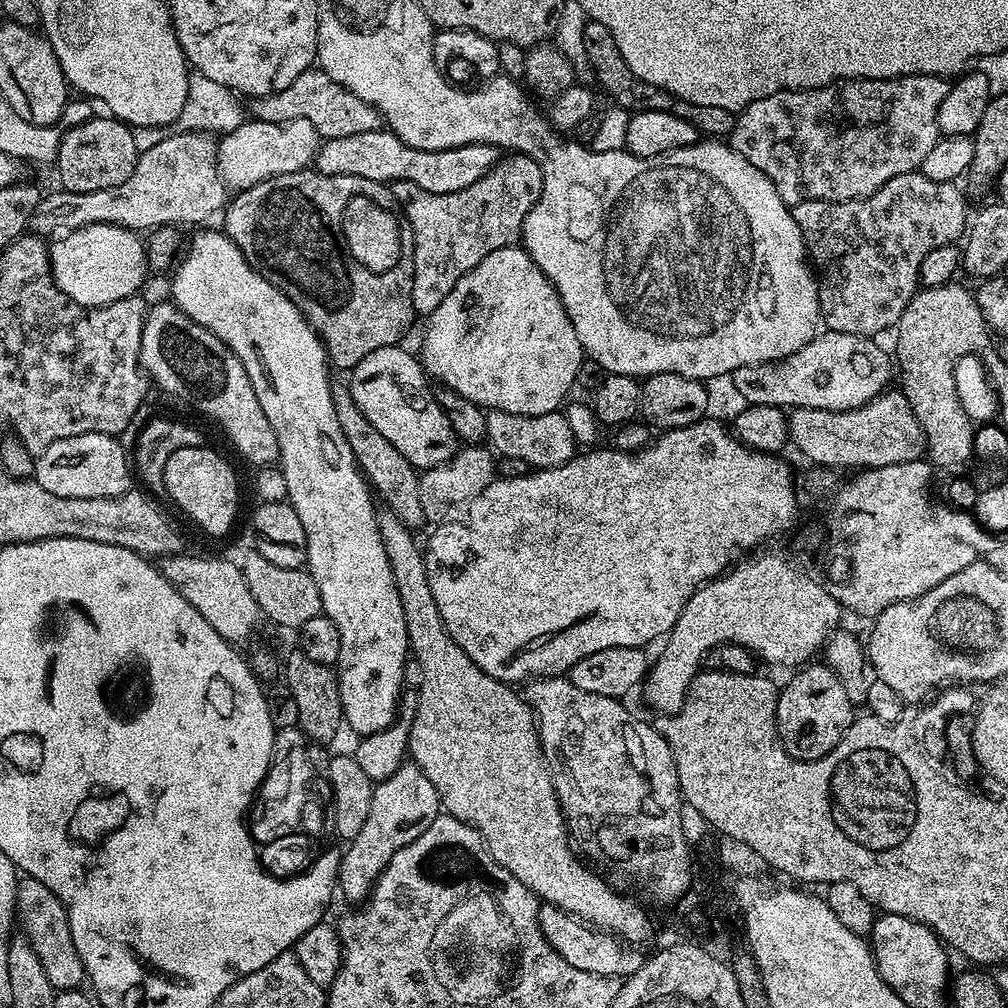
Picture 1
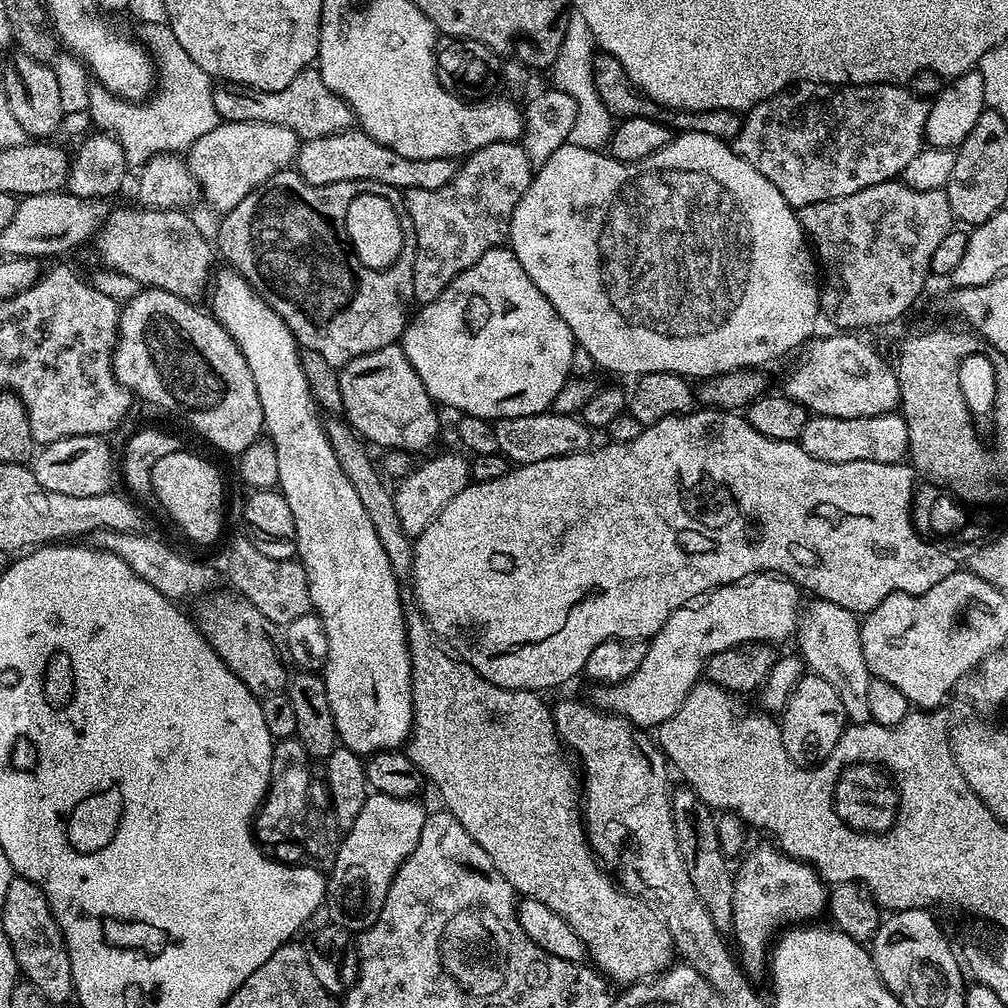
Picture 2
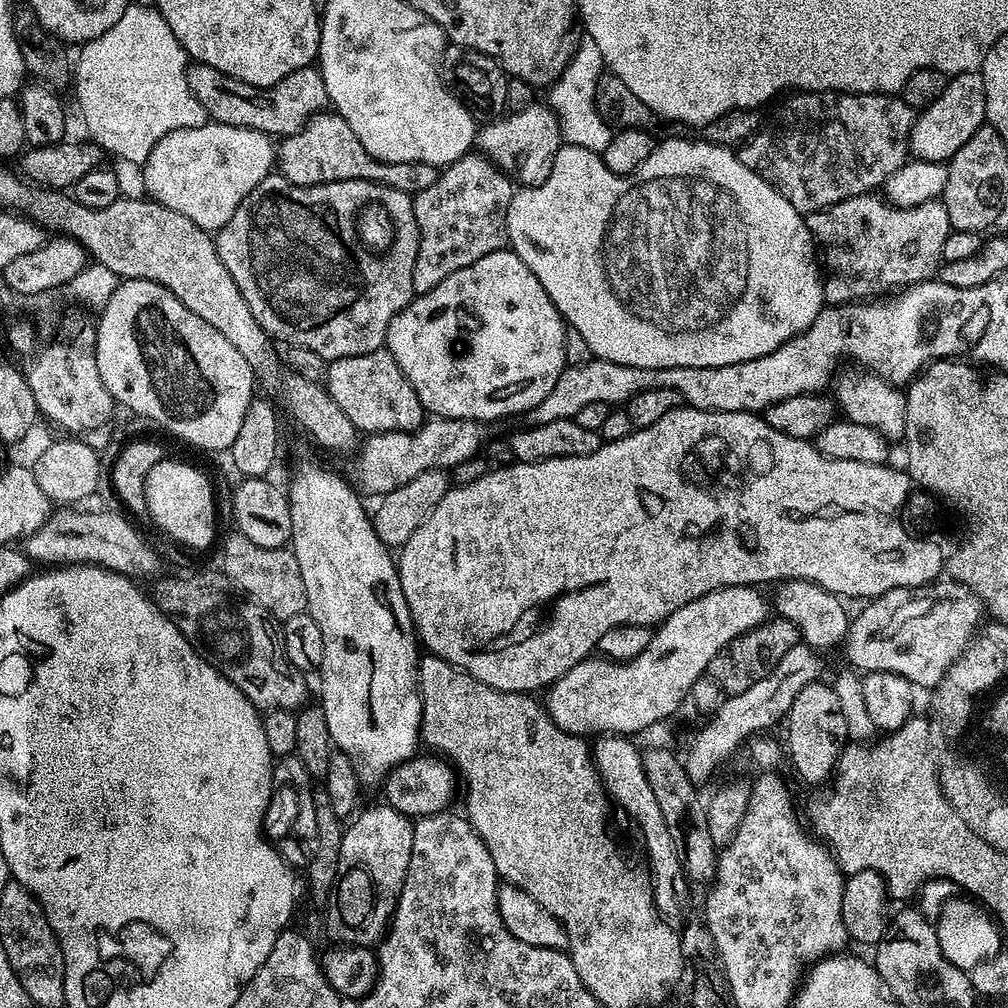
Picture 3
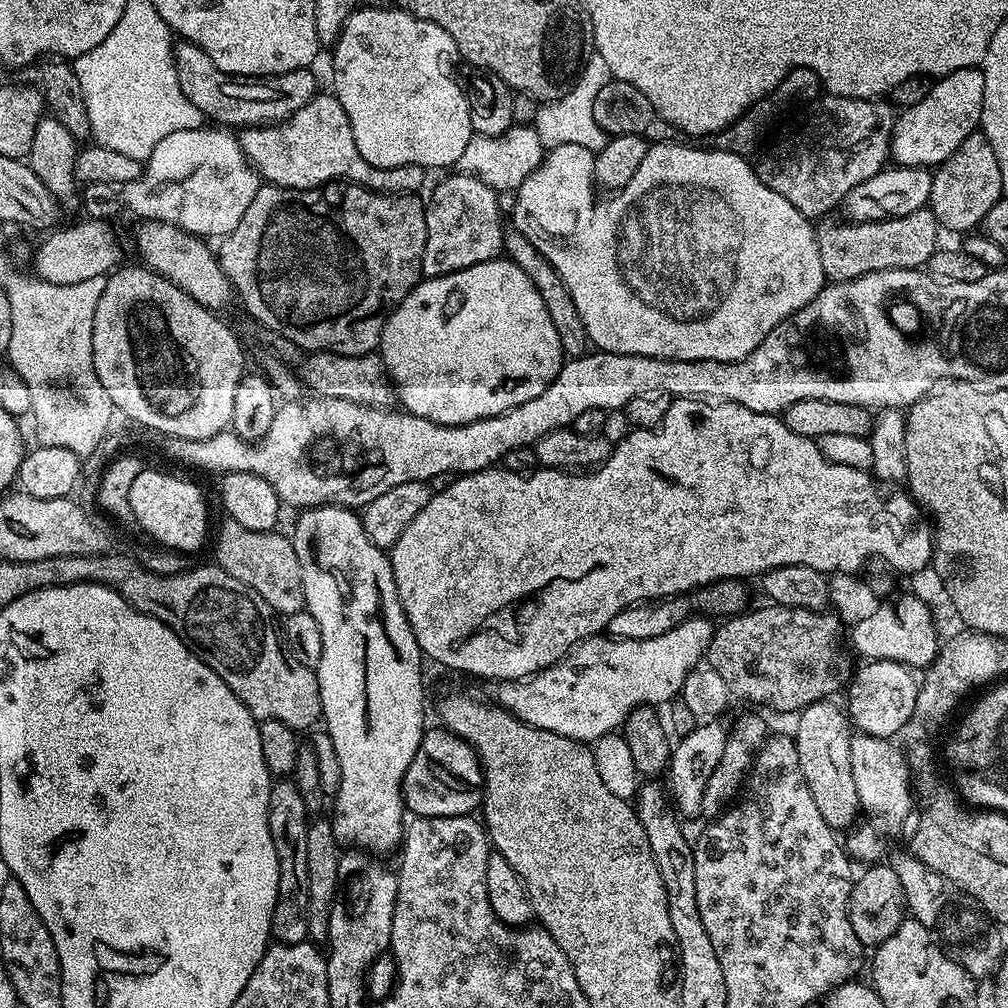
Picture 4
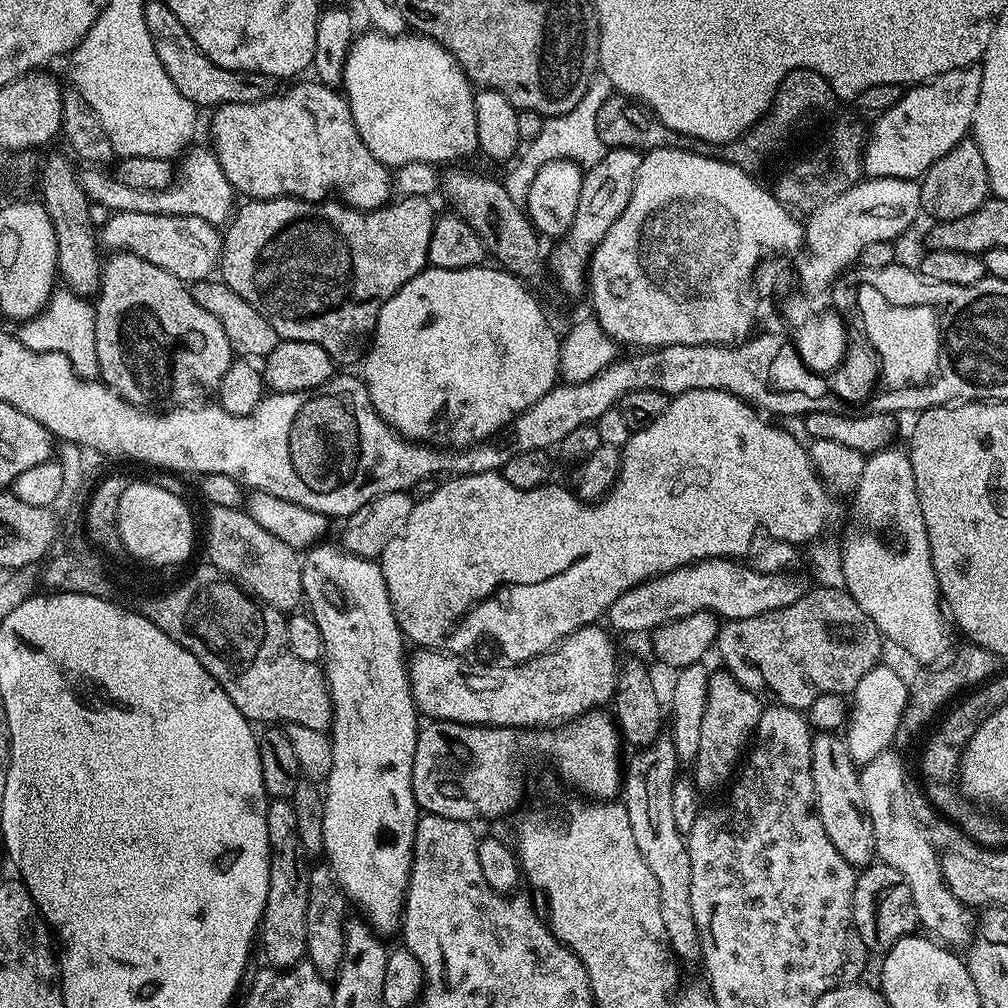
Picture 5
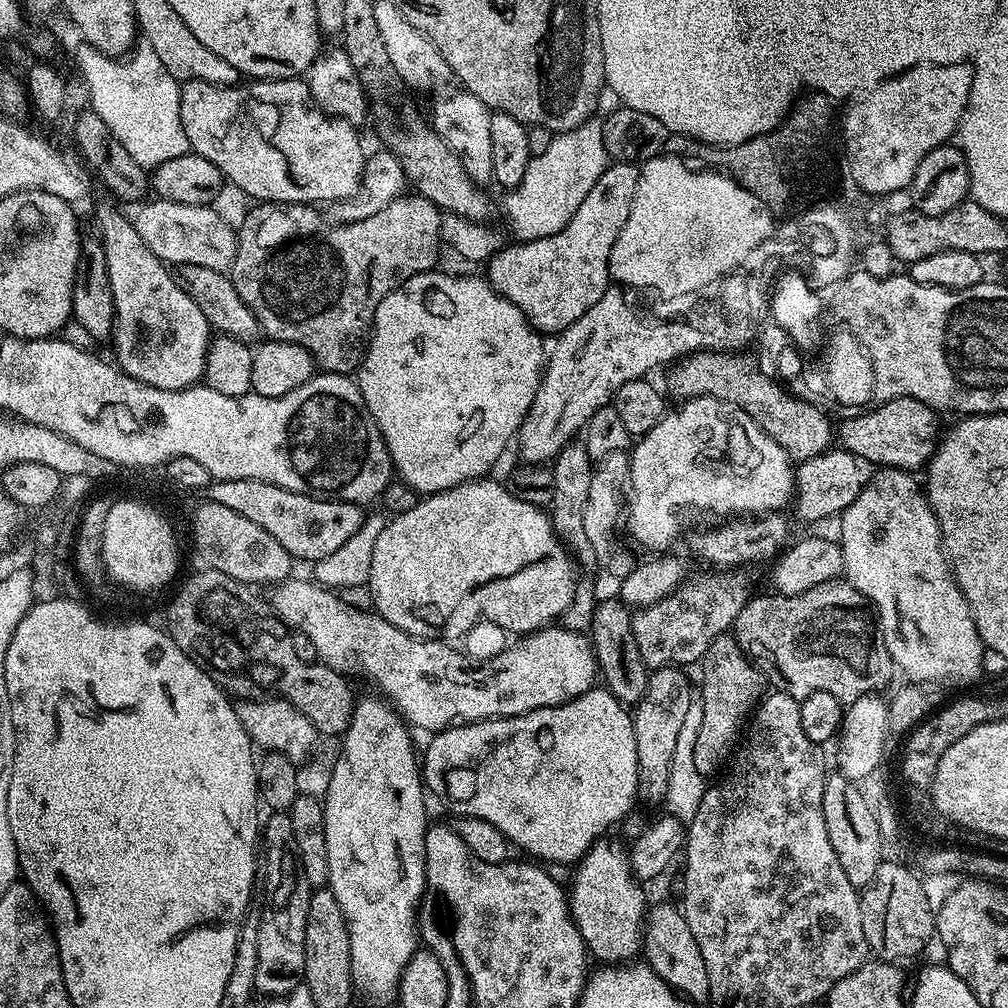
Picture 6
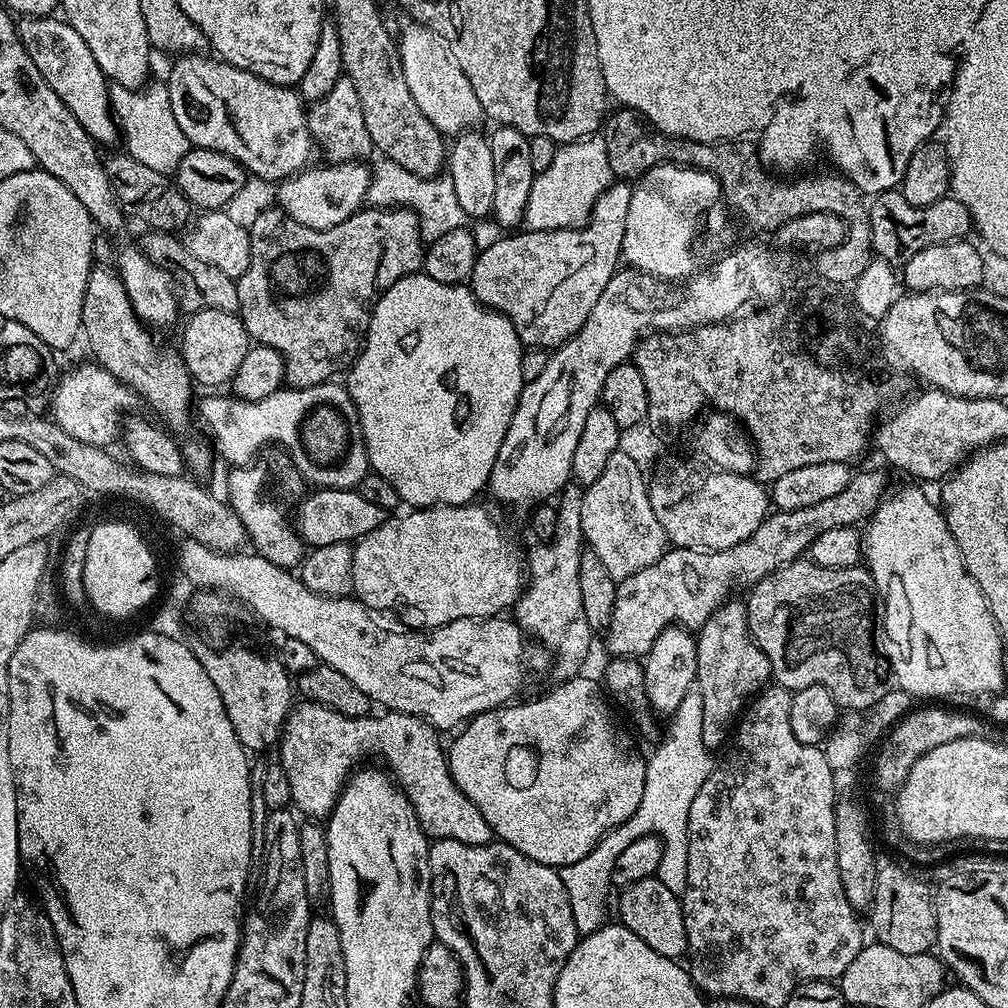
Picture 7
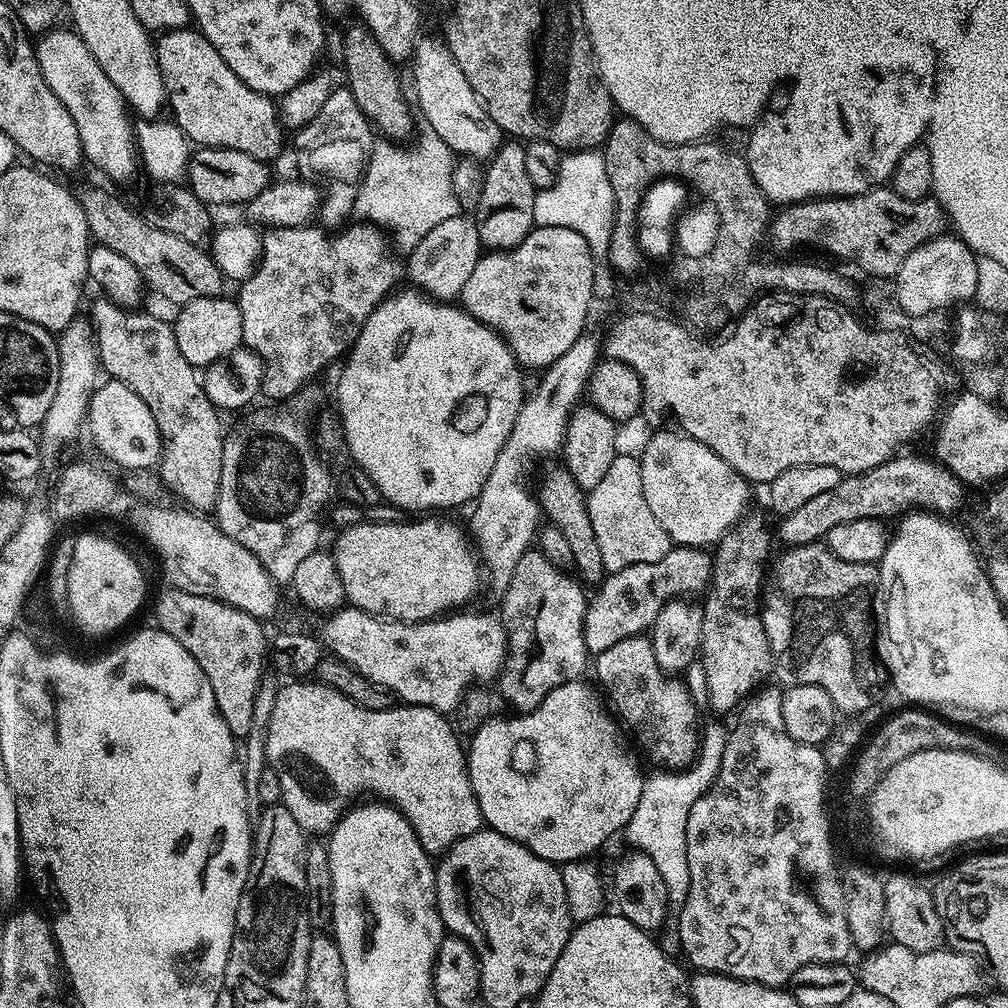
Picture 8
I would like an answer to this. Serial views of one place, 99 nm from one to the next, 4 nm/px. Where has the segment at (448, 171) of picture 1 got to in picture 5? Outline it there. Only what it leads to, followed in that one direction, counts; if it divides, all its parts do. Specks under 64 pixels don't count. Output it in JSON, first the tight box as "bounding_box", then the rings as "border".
{"bounding_box":[210,82,394,212],"border":[[[311,82],[296,84],[293,88],[246,102],[221,104],[212,116],[212,141],[210,147],[232,183],[233,189],[248,200],[269,200],[279,196],[297,196],[299,200],[323,201],[336,191],[341,201],[350,208],[369,212],[382,208],[394,194],[394,176],[389,165],[380,163],[370,154],[354,126],[348,101],[335,87]]]}

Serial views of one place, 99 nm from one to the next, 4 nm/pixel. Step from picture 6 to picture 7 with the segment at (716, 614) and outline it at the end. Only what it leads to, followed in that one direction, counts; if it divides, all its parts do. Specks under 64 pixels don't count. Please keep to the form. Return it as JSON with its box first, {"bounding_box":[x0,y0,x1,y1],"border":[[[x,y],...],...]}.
{"bounding_box":[606,471,885,658],"border":[[[857,471],[846,486],[846,490],[834,494],[834,498],[826,498],[825,501],[818,502],[815,506],[804,506],[802,510],[773,511],[768,519],[762,522],[762,526],[754,530],[750,539],[735,544],[733,548],[727,548],[721,552],[710,552],[706,548],[669,547],[664,556],[658,558],[658,562],[654,562],[654,566],[646,566],[646,570],[638,570],[638,574],[630,574],[630,578],[617,583],[614,614],[610,614],[610,622],[606,629],[611,655],[616,658],[644,658],[654,646],[655,639],[667,627],[679,625],[689,630],[698,630],[712,617],[714,610],[721,608],[733,595],[732,587],[735,584],[745,584],[745,586],[757,584],[774,570],[801,559],[811,549],[812,543],[822,534],[826,534],[826,530],[850,528],[859,525],[859,520],[867,521],[874,515],[885,495],[882,473]]]}

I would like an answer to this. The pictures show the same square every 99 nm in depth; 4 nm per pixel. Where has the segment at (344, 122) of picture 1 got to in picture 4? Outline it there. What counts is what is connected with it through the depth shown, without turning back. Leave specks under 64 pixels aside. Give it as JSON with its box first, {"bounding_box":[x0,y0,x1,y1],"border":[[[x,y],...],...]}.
{"bounding_box":[174,40,318,130],"border":[[[180,40],[174,48],[174,62],[178,70],[178,86],[182,86],[182,94],[202,110],[205,118],[212,116],[217,125],[227,126],[232,130],[243,130],[253,126],[263,126],[265,124],[281,124],[286,118],[290,118],[294,113],[306,106],[318,95],[316,88],[315,71],[312,68],[299,68],[282,73],[281,76],[266,76],[263,78],[245,78],[243,76],[232,76],[229,72],[218,70],[210,58],[198,46],[194,46],[189,40]]]}

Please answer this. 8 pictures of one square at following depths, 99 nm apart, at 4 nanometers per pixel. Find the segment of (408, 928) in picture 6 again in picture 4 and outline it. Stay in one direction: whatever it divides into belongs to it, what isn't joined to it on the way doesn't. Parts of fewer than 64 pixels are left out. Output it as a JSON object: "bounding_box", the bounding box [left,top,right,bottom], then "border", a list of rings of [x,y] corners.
{"bounding_box":[290,504,426,854],"border":[[[324,504],[320,508],[305,508],[299,513],[300,516],[296,520],[296,525],[293,526],[292,532],[290,531],[290,539],[294,550],[298,554],[298,566],[302,566],[302,590],[304,591],[304,606],[307,612],[314,618],[314,622],[318,622],[318,630],[322,630],[322,658],[316,663],[315,673],[318,678],[318,686],[320,687],[320,697],[322,698],[322,724],[326,729],[328,737],[334,742],[334,754],[338,754],[338,762],[342,766],[342,782],[336,795],[334,797],[334,803],[336,803],[336,813],[330,816],[332,821],[332,833],[336,835],[336,840],[341,846],[351,846],[356,850],[363,850],[369,854],[384,854],[380,852],[392,852],[395,853],[397,849],[401,847],[406,831],[406,809],[404,807],[404,775],[406,770],[410,766],[410,762],[414,758],[414,754],[418,750],[420,745],[420,739],[424,737],[426,731],[426,723],[424,724],[424,676],[420,673],[420,660],[422,661],[422,653],[418,642],[414,638],[414,630],[410,630],[410,622],[406,622],[406,614],[402,610],[402,602],[398,598],[398,590],[396,589],[396,583],[394,582],[394,574],[392,573],[392,562],[389,553],[385,549],[374,546],[374,542],[370,542],[370,538],[366,534],[364,529],[364,521],[359,515],[351,508],[338,508],[334,504]]]}

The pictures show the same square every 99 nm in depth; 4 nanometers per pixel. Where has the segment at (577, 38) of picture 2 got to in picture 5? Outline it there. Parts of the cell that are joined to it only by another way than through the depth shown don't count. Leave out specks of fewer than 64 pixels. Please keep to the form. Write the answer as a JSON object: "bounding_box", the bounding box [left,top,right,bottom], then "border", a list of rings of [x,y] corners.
{"bounding_box":[502,74,614,202],"border":[[[603,74],[593,76],[590,86],[586,86],[586,94],[582,94],[578,106],[561,116],[549,116],[545,119],[538,138],[530,142],[519,153],[516,165],[502,176],[504,188],[509,192],[510,198],[519,202],[527,201],[528,191],[542,166],[546,166],[555,160],[572,160],[577,166],[591,166],[602,162],[605,147],[601,138],[598,138],[598,127],[595,115],[601,109],[602,104],[614,94],[610,78]]]}

